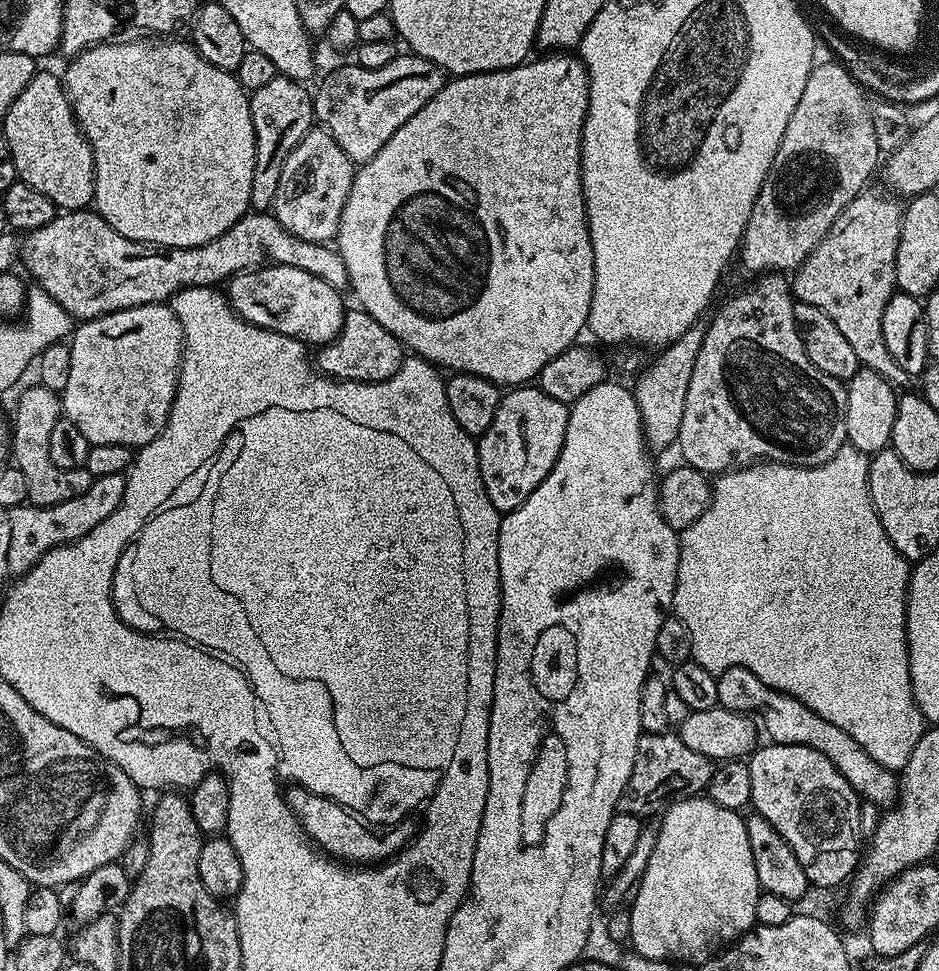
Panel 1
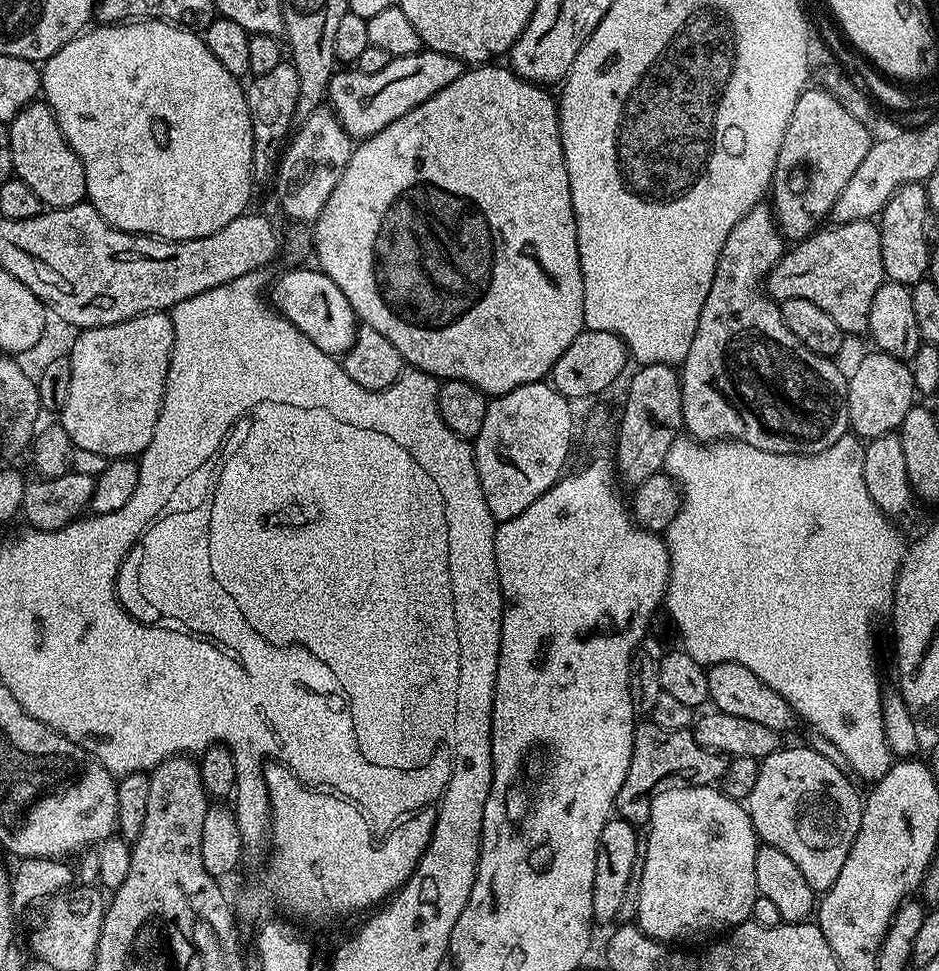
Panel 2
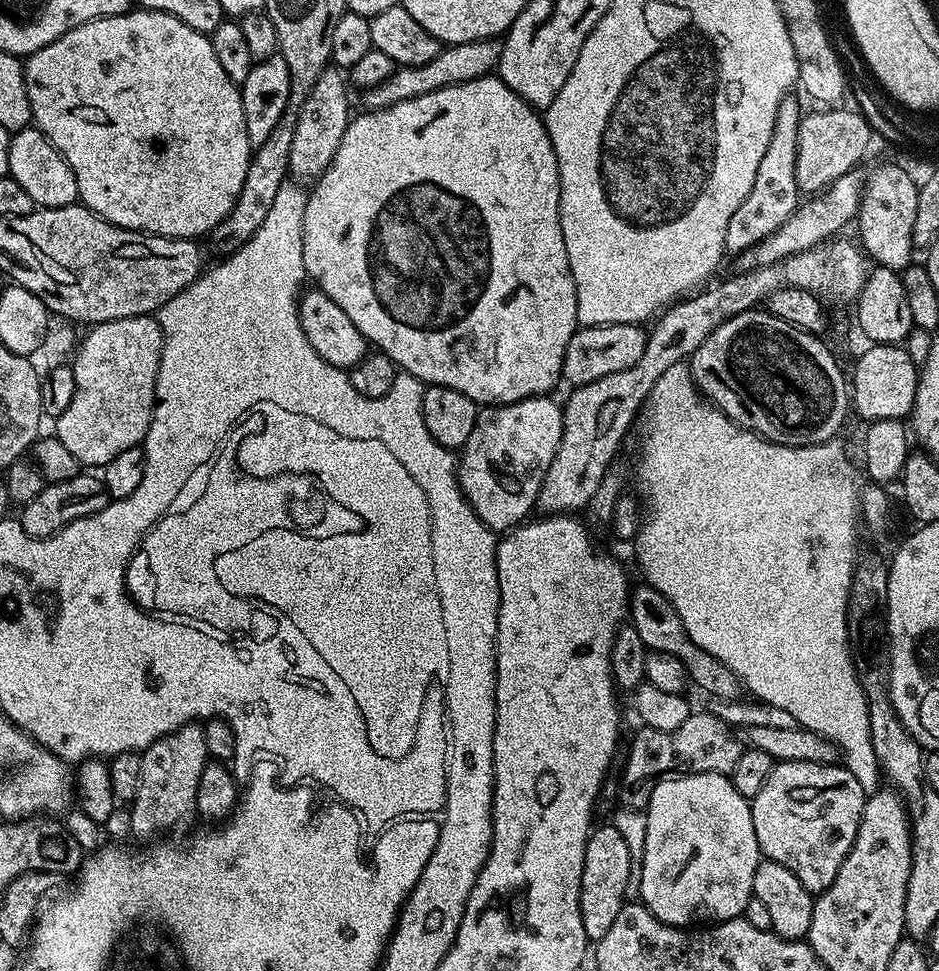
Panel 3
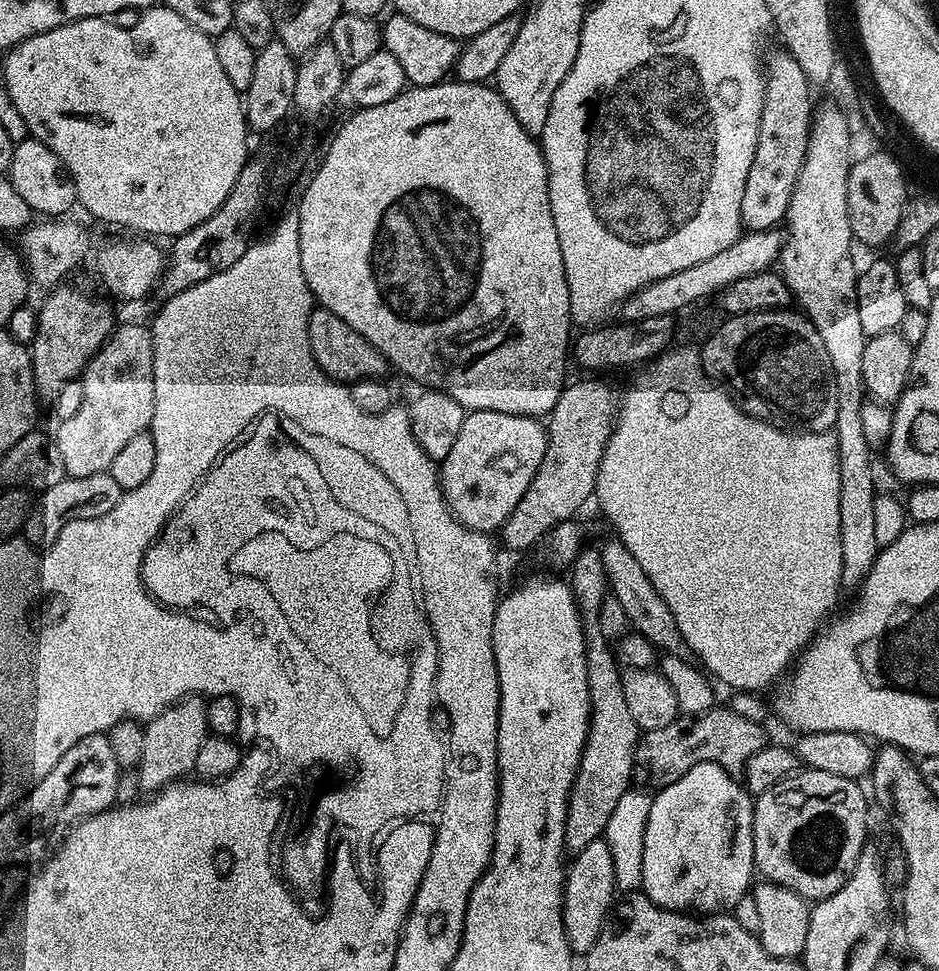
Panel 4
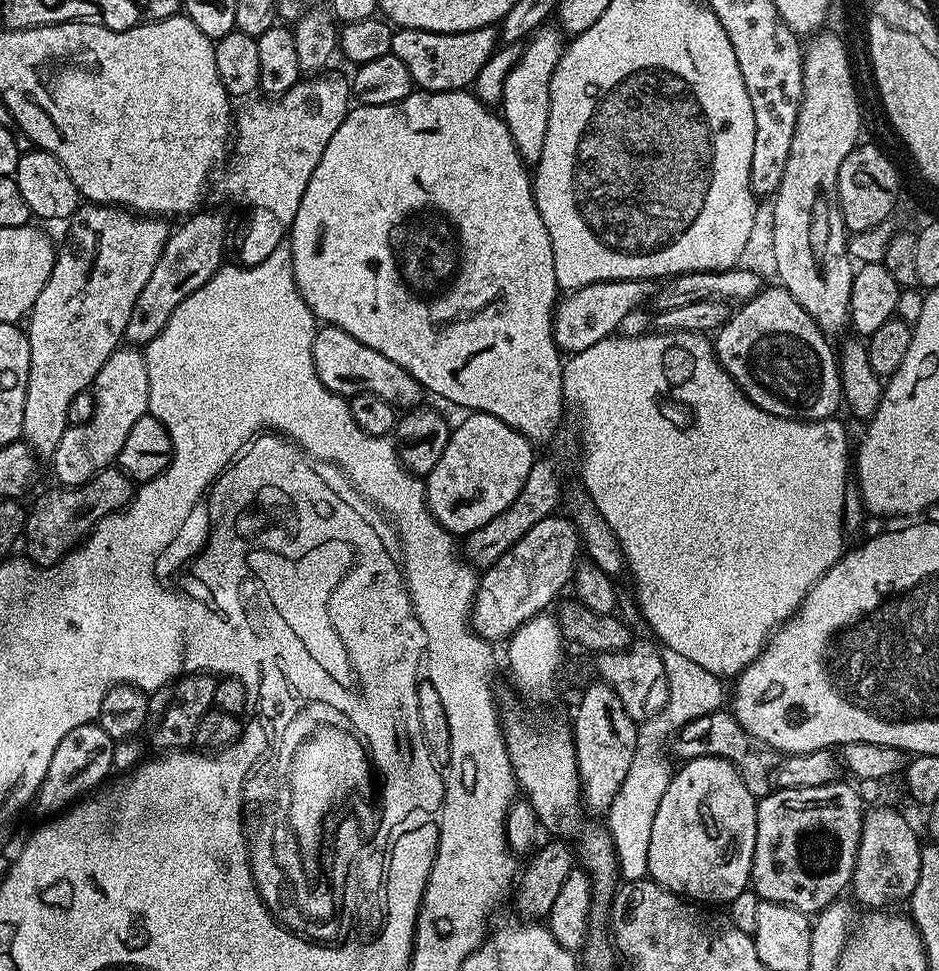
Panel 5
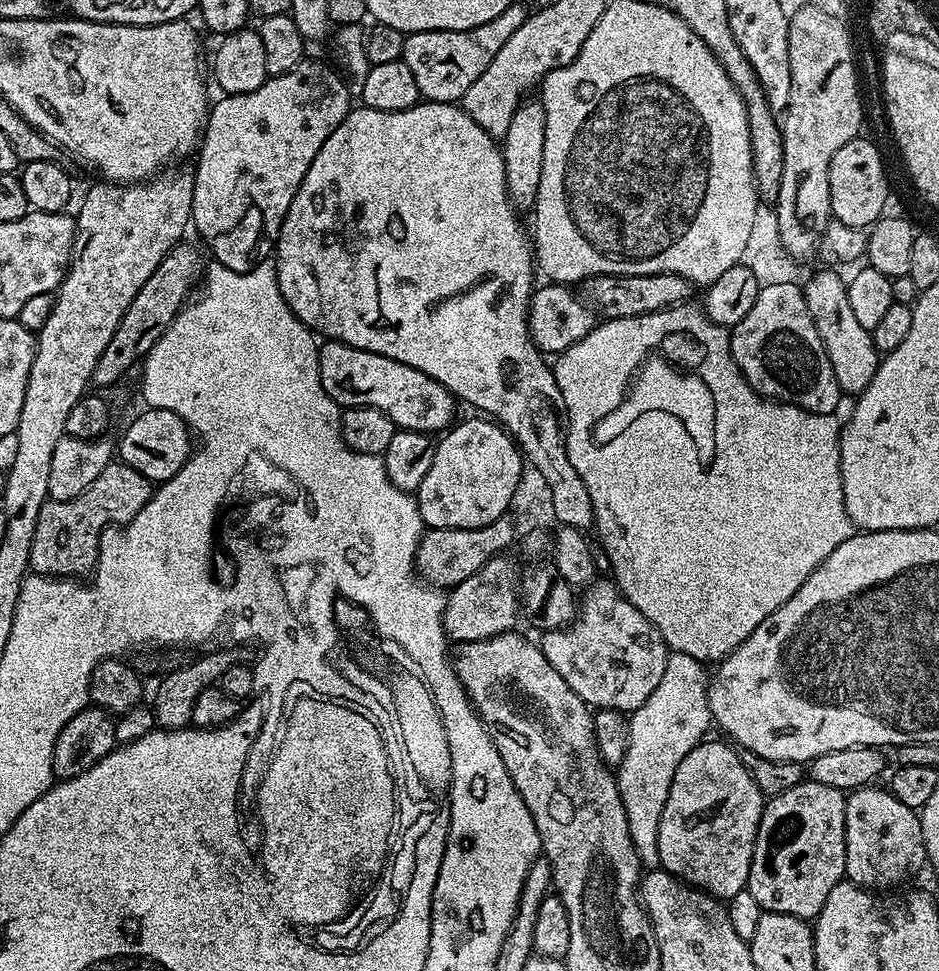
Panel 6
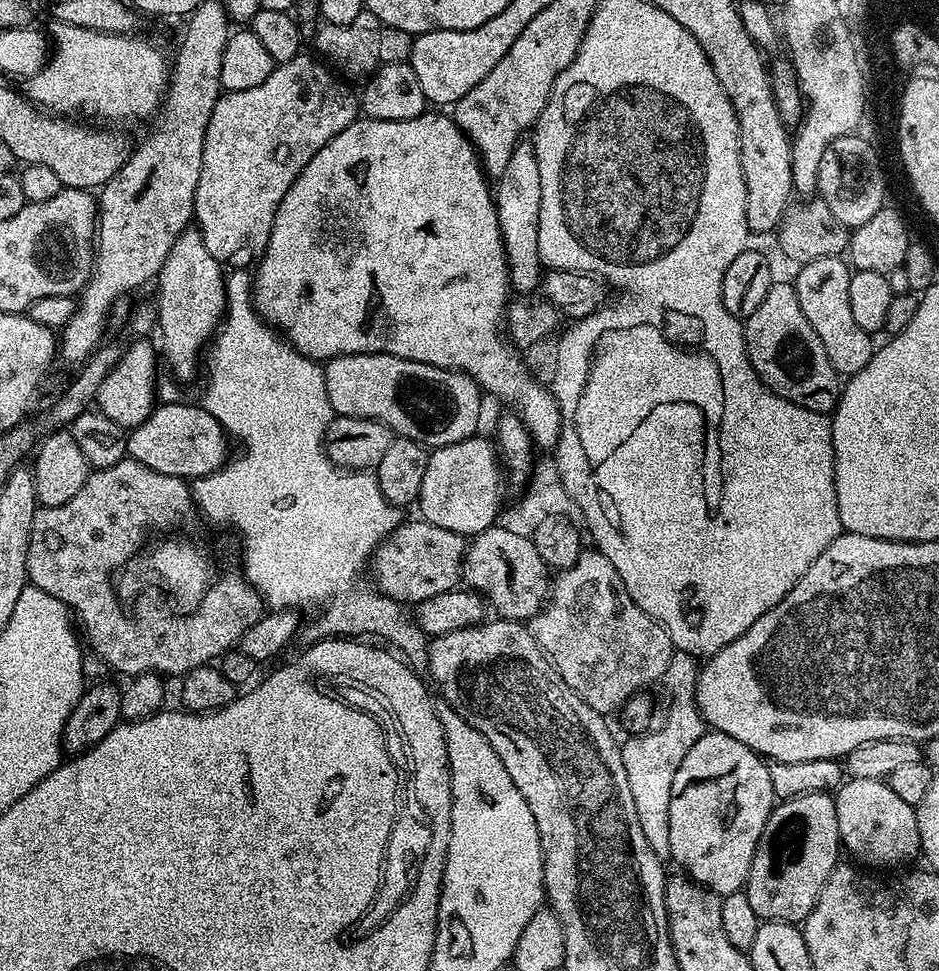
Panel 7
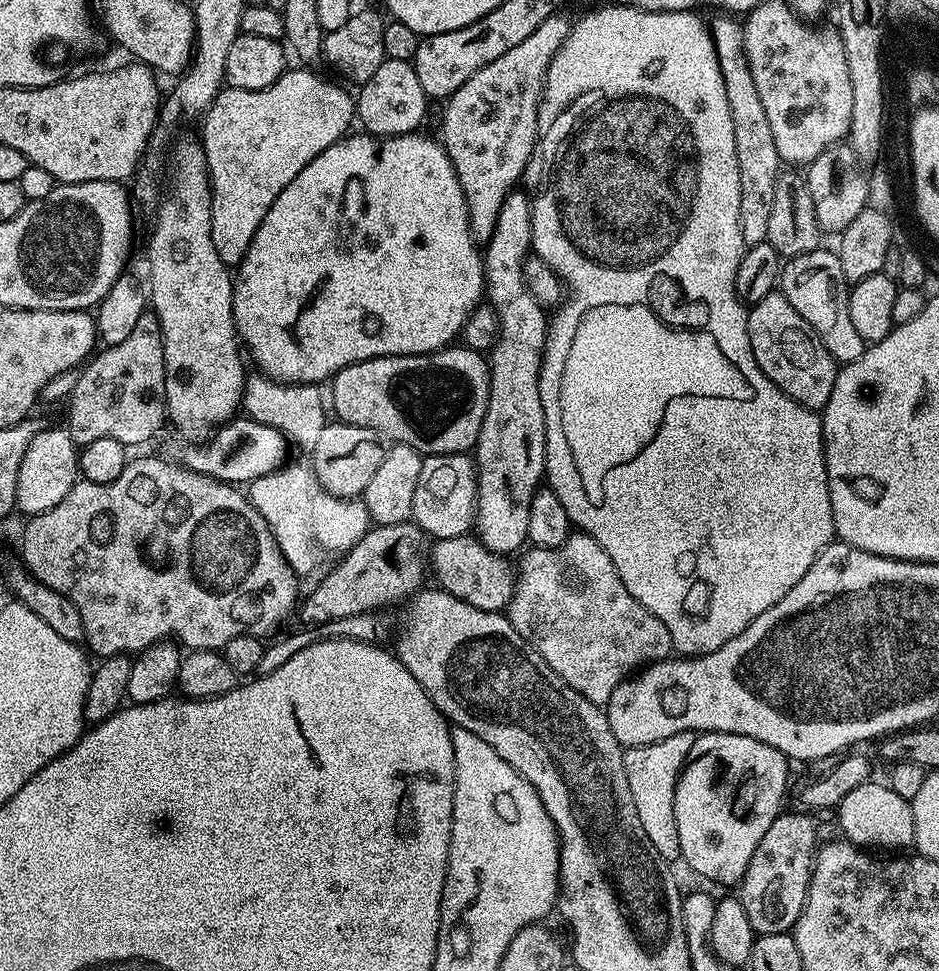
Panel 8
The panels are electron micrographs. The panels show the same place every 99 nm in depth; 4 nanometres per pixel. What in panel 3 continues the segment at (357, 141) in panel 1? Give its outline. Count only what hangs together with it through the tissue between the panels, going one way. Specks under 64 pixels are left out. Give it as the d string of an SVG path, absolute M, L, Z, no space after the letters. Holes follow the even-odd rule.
M499 39L475 40L474 42L462 42L461 44L449 44L441 47L438 58L426 62L426 66L414 66L413 68L397 67L396 71L373 88L363 89L363 107L368 110L375 108L389 108L403 100L409 100L422 94L430 94L434 90L442 90L446 86L454 86L462 82L470 82L474 78L482 78L489 75L500 63Z

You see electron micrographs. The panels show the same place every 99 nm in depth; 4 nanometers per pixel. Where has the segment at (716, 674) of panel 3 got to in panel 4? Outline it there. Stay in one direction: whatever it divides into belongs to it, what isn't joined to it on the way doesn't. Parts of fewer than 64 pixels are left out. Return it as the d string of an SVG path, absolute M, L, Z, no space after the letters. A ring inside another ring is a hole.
M611 539L605 544L599 545L602 566L606 566L606 578L611 599L617 600L622 606L622 610L626 610L626 618L631 631L642 634L661 653L687 657L689 655L688 647L674 622L674 616L670 614L670 606L666 606L662 594L658 594L658 590L654 590L654 582L650 582L650 578L646 578L646 570L642 570L642 566L634 558L634 554L630 554L630 550L626 550L626 546L620 539Z

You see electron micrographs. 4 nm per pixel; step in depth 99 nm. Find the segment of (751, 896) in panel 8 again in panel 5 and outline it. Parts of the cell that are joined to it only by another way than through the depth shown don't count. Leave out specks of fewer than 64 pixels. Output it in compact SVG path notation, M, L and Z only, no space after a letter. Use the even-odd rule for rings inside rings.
M837 782L809 788L776 788L759 797L751 891L761 900L818 914L852 882L866 805L859 791Z

